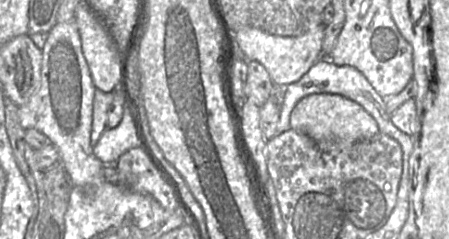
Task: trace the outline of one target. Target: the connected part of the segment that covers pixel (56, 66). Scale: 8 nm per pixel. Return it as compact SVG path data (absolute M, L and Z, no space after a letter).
M75 19L57 23L47 33L42 55L40 86L26 104L19 106L18 116L20 124L25 130L33 128L45 134L52 144L57 147L60 160L73 186L101 183L104 181L104 164L93 153L91 144L93 100L96 87L82 52L81 37Z

